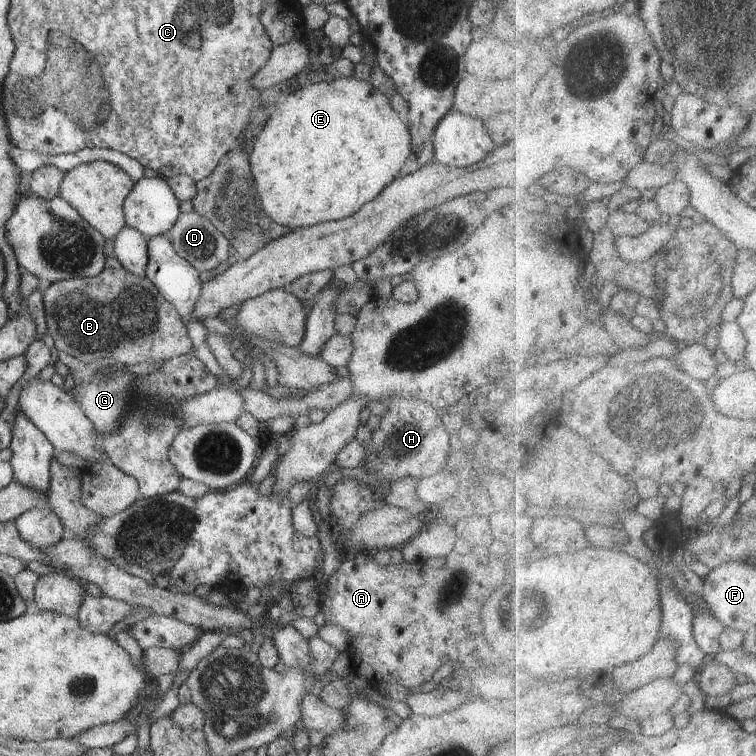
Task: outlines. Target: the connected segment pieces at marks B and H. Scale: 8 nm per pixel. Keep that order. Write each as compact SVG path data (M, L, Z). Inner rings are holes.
M107 256L104 270L94 277L68 278L45 285L44 311L47 331L60 352L74 356L84 364L123 362L124 364L162 363L176 356L192 355L192 340L178 310L165 300L146 276L140 278L120 266L114 256Z
M390 396L384 403L384 414L380 414L379 428L372 430L371 444L366 444L365 449L365 467L376 467L383 482L381 485L372 485L372 488L380 494L386 494L386 484L392 488L400 478L414 476L422 479L442 470L448 458L448 430L444 430L440 416L428 402L420 401L416 396Z

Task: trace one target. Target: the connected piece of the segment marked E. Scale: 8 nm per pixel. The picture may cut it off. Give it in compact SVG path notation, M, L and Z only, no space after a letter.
M354 75L350 77L336 78L331 82L318 82L306 85L295 90L279 101L274 110L270 112L264 128L256 135L256 140L248 154L248 162L254 182L254 186L260 198L263 212L273 222L286 226L292 231L298 228L315 226L319 223L340 221L357 214L368 202L371 202L382 193L382 190L396 180L400 170L404 167L406 159L412 154L412 140L407 124L393 110L391 100L381 94L369 80L359 80Z

